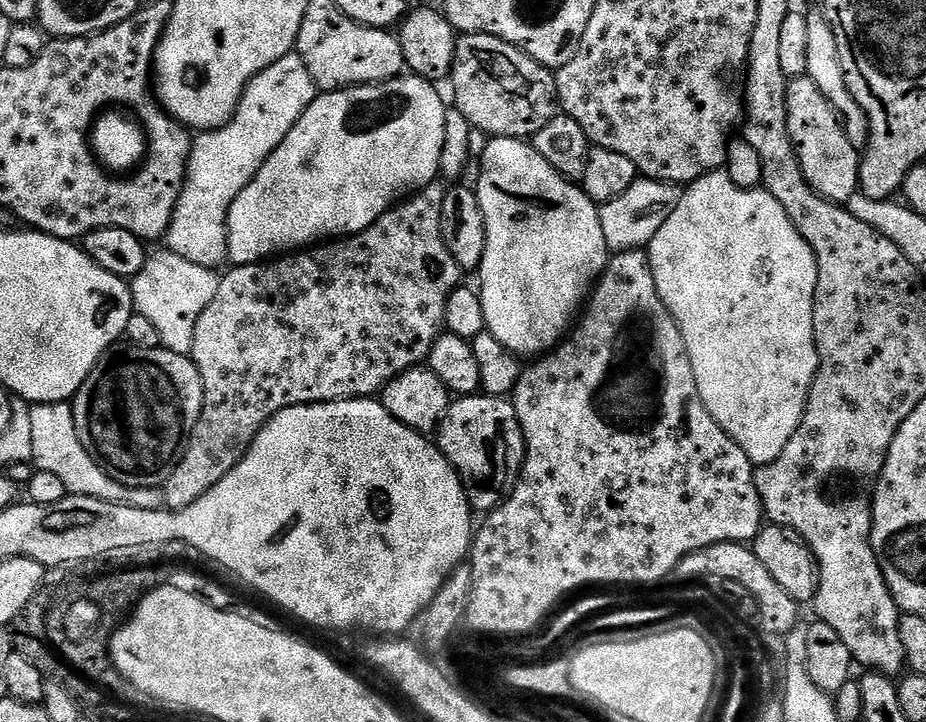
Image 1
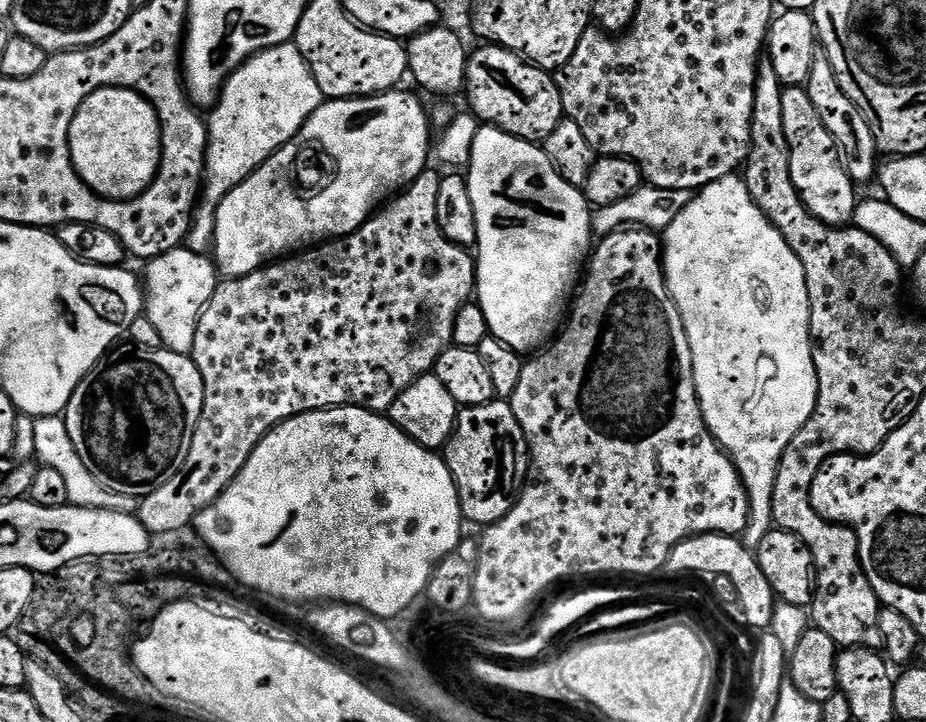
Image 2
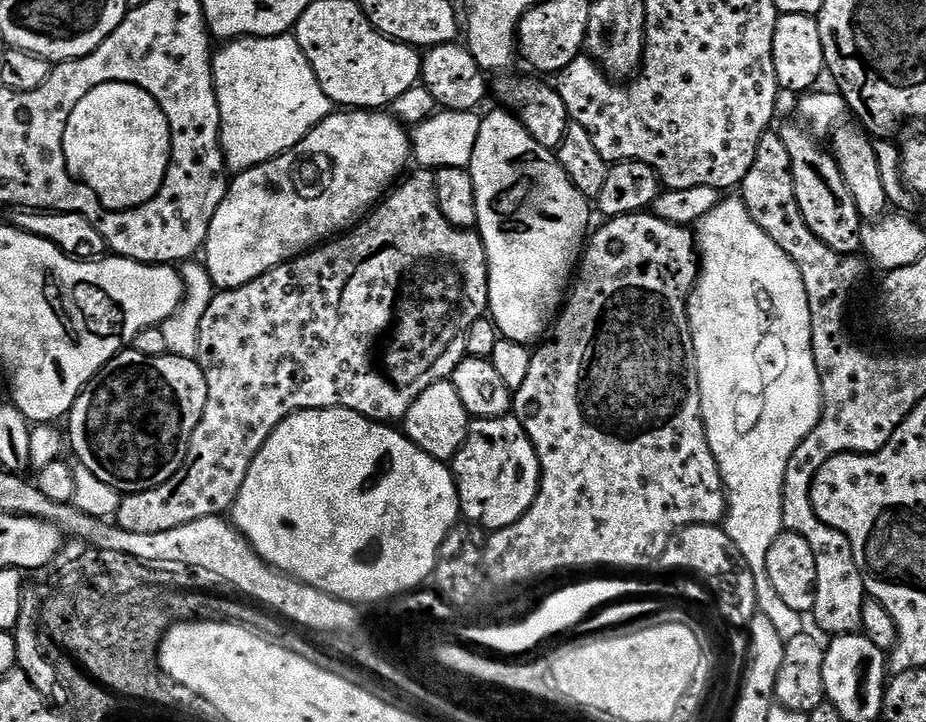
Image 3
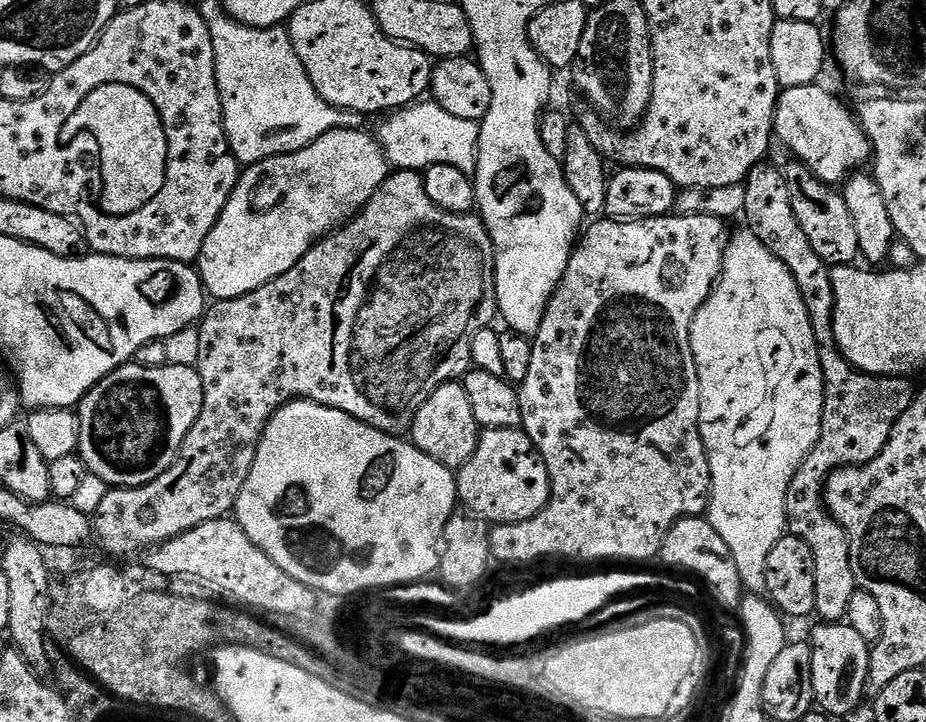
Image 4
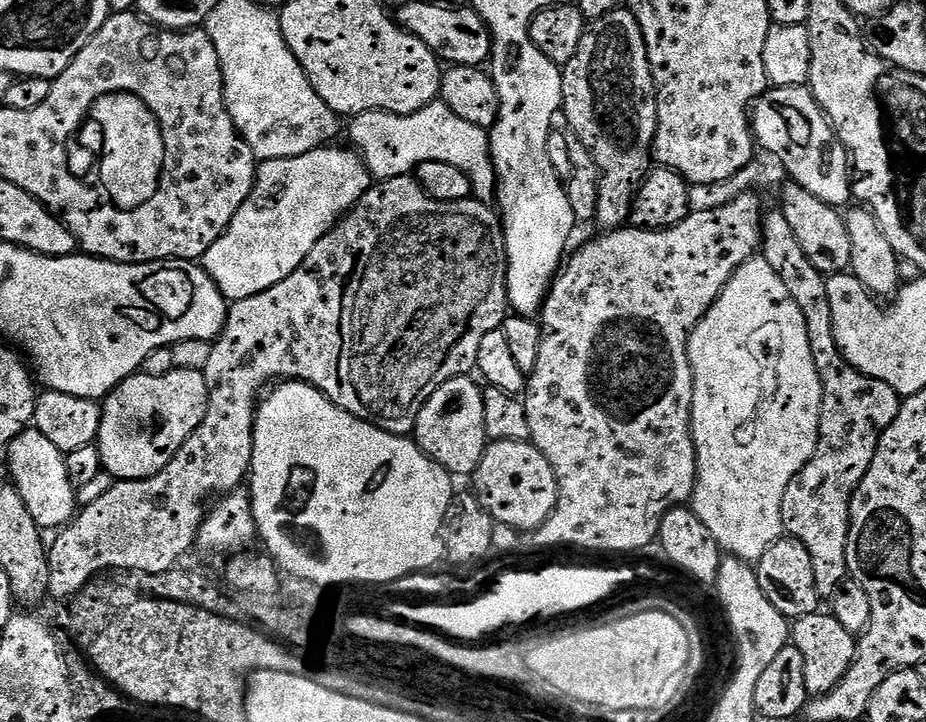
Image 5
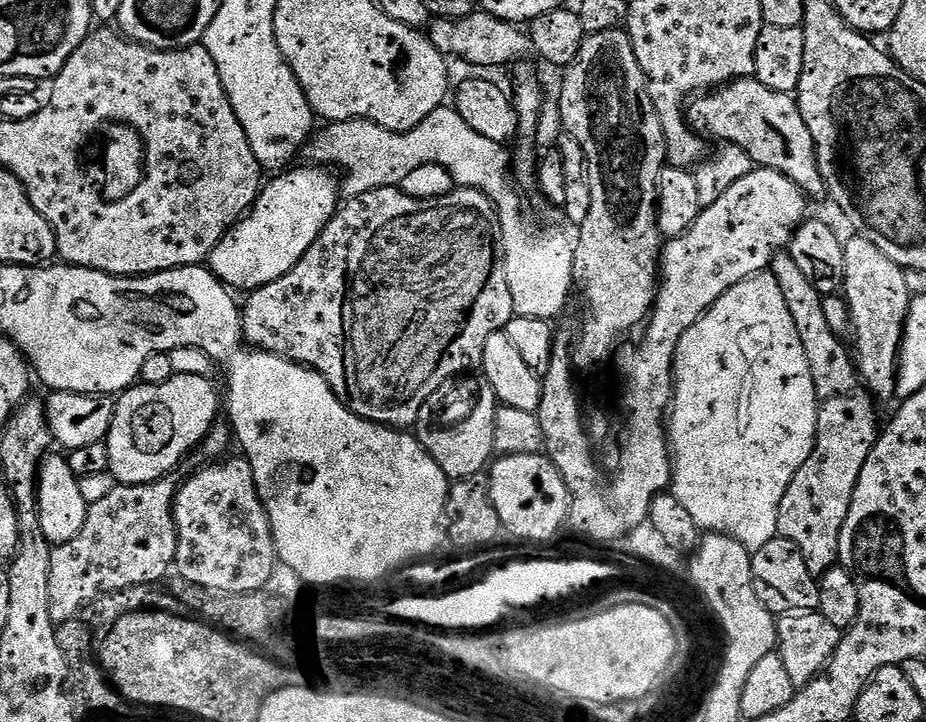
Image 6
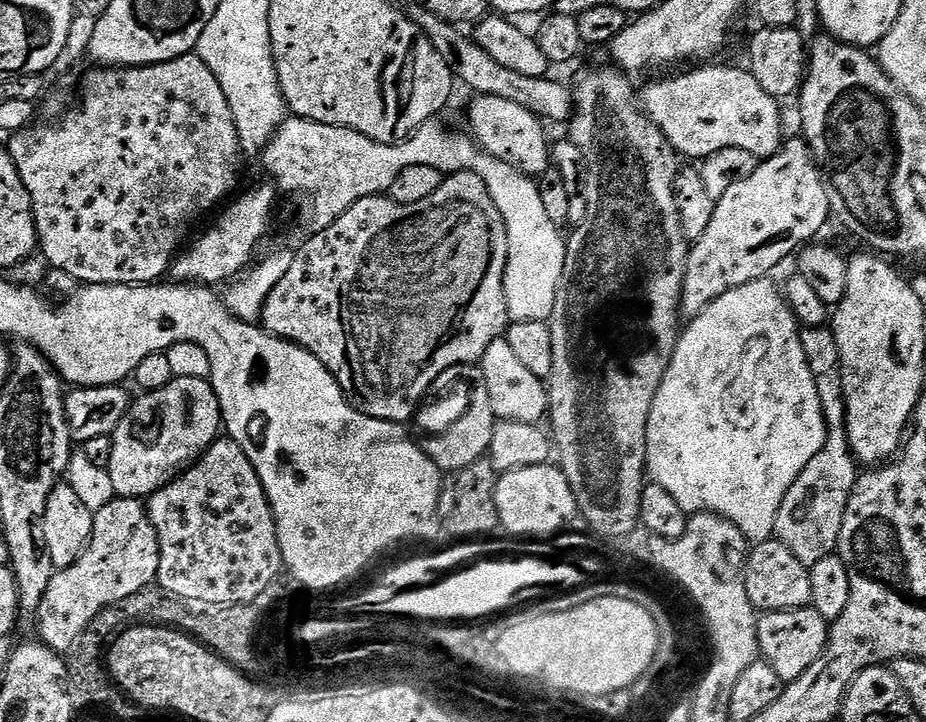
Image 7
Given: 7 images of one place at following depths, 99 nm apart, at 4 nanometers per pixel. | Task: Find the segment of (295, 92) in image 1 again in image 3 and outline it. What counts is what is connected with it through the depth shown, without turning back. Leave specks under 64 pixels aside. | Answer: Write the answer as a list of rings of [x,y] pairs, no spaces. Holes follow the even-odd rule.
[[[295,35],[245,36],[239,40],[225,43],[221,48],[224,49],[221,52],[219,49],[212,58],[212,77],[216,83],[216,97],[220,107],[220,149],[224,152],[225,165],[231,171],[233,168],[233,173],[239,174],[251,168],[257,168],[257,166],[264,164],[267,160],[274,160],[277,156],[281,156],[283,152],[289,152],[291,148],[298,146],[298,142],[302,142],[302,138],[306,138],[306,134],[310,134],[310,130],[314,126],[318,126],[327,116],[332,115],[334,111],[332,100],[324,93],[322,86],[318,86],[318,78],[314,74],[310,62],[306,62],[306,54],[302,54]]]

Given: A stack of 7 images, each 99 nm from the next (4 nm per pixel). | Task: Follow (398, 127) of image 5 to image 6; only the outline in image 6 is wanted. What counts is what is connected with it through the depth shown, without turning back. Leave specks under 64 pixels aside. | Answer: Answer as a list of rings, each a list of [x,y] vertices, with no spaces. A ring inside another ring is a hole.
[[[455,107],[434,110],[409,132],[391,132],[369,120],[338,120],[324,126],[309,139],[306,153],[313,165],[341,168],[352,183],[351,191],[369,192],[375,188],[395,188],[406,174],[418,166],[437,164],[456,179],[461,188],[478,190],[494,206],[504,239],[504,273],[516,315],[555,321],[555,316],[574,292],[574,247],[560,232],[535,232],[528,221],[521,185],[516,183],[510,152],[505,145],[490,142],[462,119]]]

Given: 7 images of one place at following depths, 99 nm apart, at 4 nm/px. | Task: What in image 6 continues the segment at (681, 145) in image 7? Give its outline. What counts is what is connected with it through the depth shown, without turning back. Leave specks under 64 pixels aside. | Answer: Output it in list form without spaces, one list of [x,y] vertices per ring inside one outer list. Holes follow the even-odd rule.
[[[754,78],[734,80],[693,99],[687,105],[686,115],[697,132],[742,149],[752,159],[753,165],[786,174],[809,197],[825,195],[814,138],[810,130],[806,130],[800,105],[789,93],[770,90]]]

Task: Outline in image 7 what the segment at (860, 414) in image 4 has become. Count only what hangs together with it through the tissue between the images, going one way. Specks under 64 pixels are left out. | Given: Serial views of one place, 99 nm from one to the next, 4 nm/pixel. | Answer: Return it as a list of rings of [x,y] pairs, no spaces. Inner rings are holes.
[[[805,327],[800,333],[800,341],[810,374],[814,374],[814,386],[818,386],[818,398],[824,407],[828,441],[822,450],[818,450],[818,454],[814,454],[814,458],[810,458],[806,470],[794,478],[794,486],[786,490],[786,498],[782,498],[782,506],[778,506],[774,536],[794,550],[794,558],[798,558],[798,562],[810,566],[814,562],[822,562],[822,558],[833,555],[840,547],[842,522],[846,518],[850,494],[856,485],[858,461],[848,444],[848,406],[844,401],[838,342],[834,342],[831,327]]]

